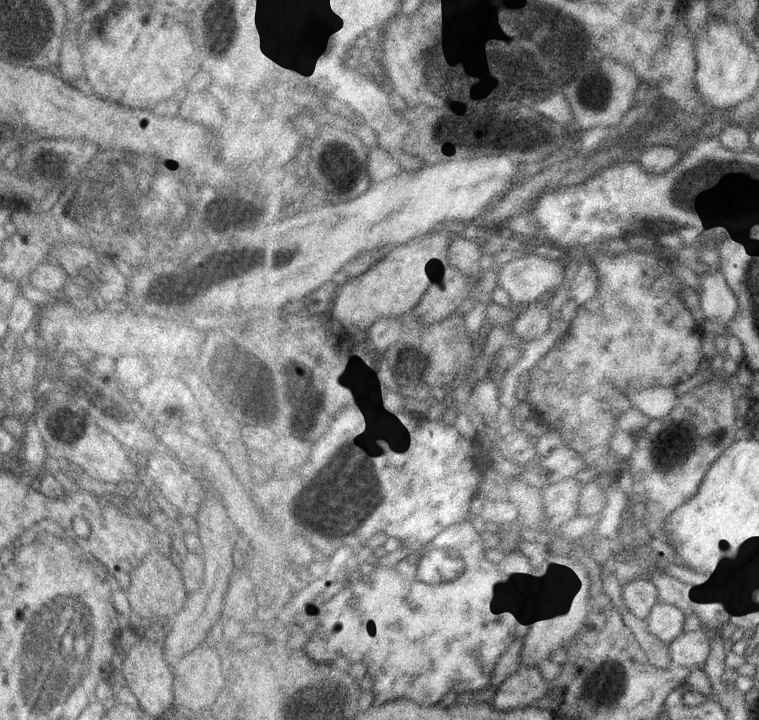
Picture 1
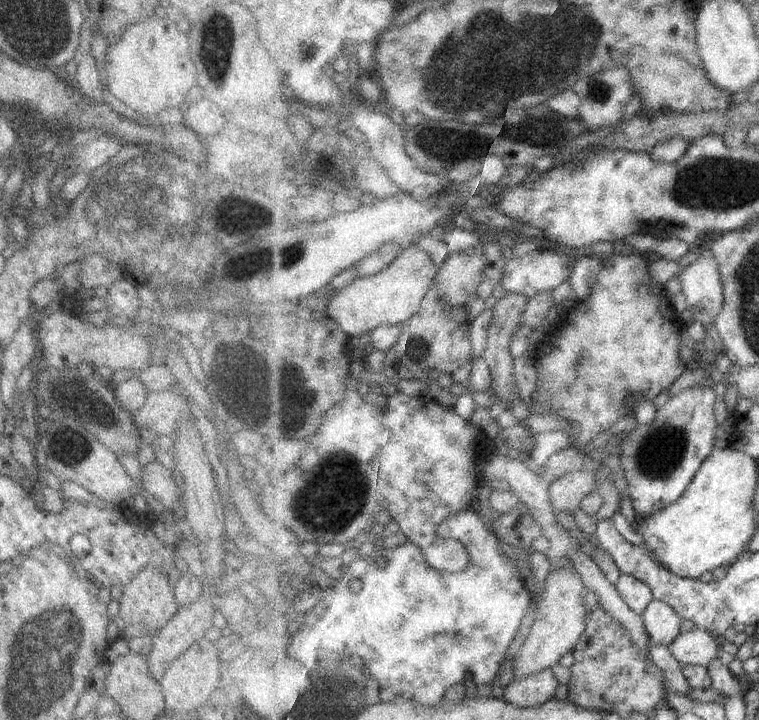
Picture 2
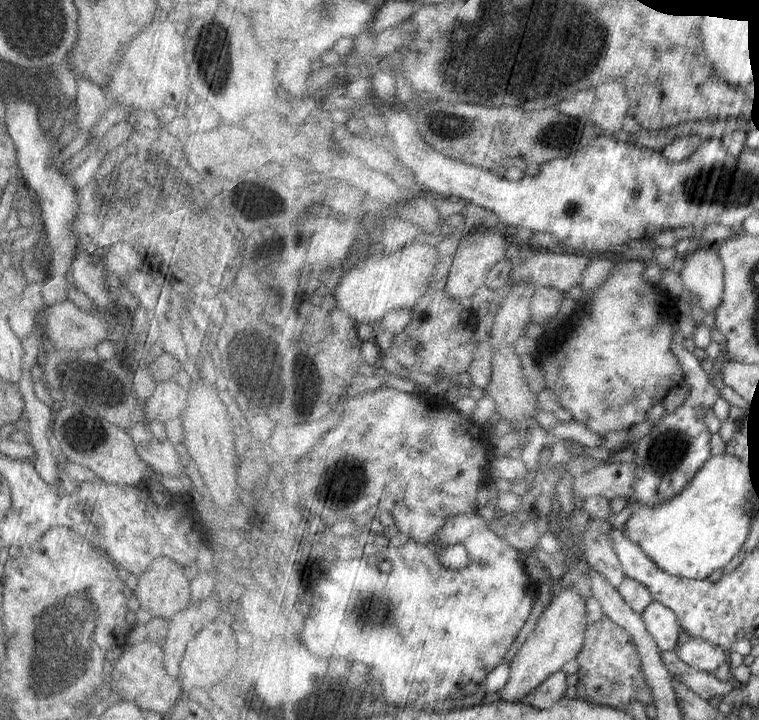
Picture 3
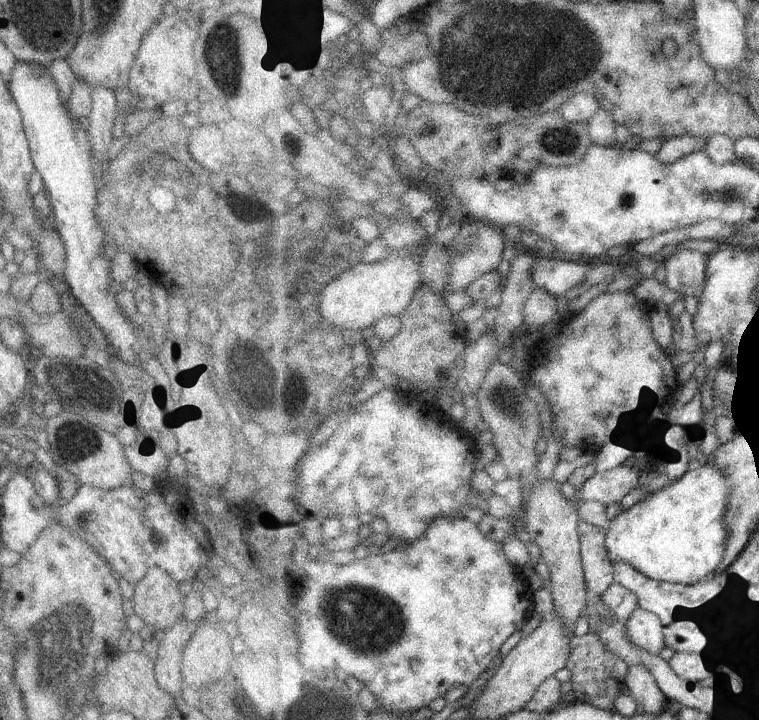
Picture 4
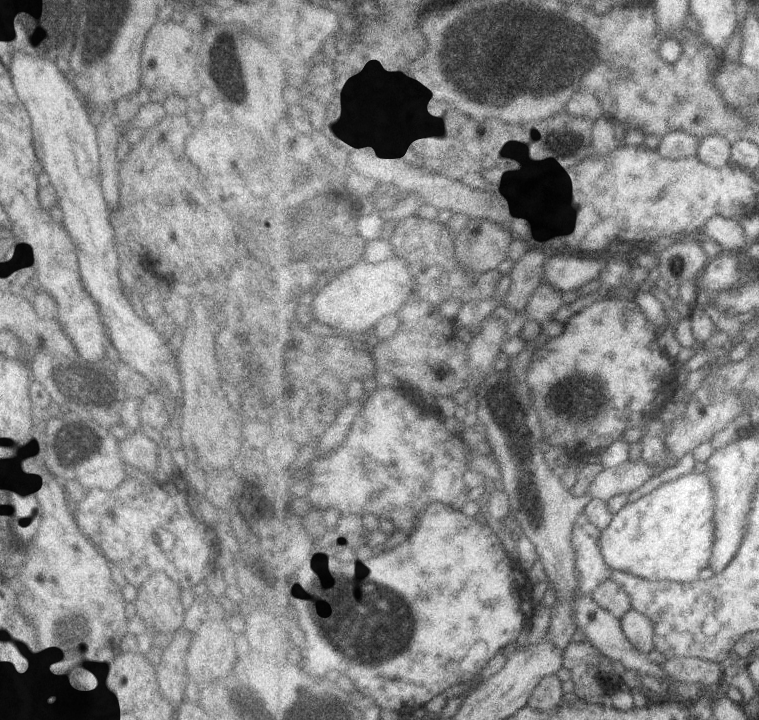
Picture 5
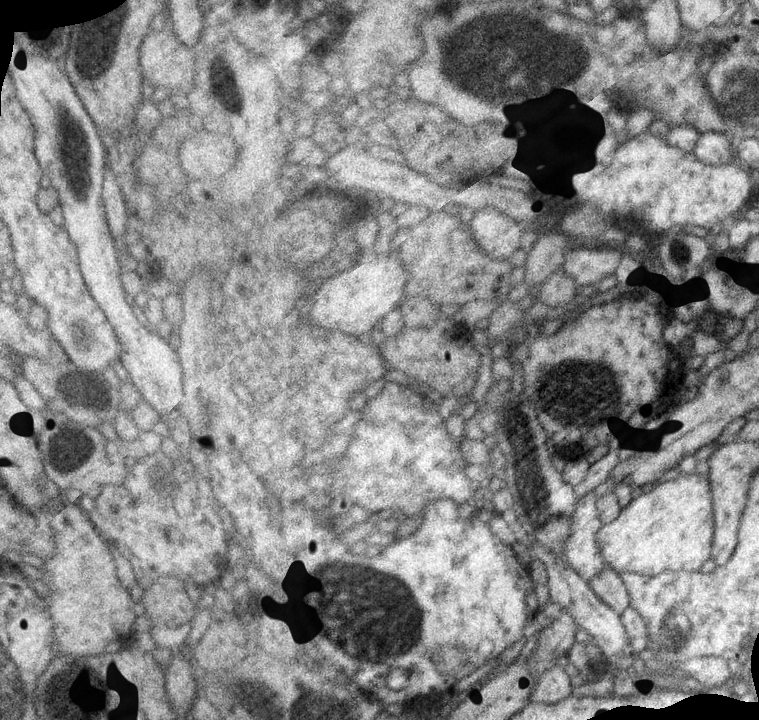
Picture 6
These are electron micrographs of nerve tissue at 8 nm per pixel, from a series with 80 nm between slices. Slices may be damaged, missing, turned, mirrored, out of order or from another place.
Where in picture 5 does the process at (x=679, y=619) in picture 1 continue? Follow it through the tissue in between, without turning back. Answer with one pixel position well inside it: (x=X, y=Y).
(x=641, y=630)

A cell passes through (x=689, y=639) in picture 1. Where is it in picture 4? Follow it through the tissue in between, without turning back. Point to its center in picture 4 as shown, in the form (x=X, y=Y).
(x=692, y=667)

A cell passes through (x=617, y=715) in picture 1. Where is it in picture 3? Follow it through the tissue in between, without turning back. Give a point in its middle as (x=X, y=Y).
(x=611, y=674)

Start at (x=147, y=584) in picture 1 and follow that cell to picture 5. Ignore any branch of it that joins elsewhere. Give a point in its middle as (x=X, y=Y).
(x=157, y=598)

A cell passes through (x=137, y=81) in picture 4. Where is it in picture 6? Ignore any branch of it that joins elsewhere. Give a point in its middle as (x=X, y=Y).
(x=164, y=62)

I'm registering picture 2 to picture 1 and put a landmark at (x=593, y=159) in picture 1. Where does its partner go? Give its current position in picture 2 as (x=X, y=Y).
(x=596, y=155)

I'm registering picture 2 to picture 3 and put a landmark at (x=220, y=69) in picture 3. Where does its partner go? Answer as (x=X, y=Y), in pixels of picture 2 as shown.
(x=225, y=71)

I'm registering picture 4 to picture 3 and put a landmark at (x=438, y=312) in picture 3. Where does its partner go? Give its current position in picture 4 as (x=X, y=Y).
(x=429, y=319)

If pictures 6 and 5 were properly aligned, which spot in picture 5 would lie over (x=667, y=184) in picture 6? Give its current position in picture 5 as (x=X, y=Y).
(x=661, y=189)

